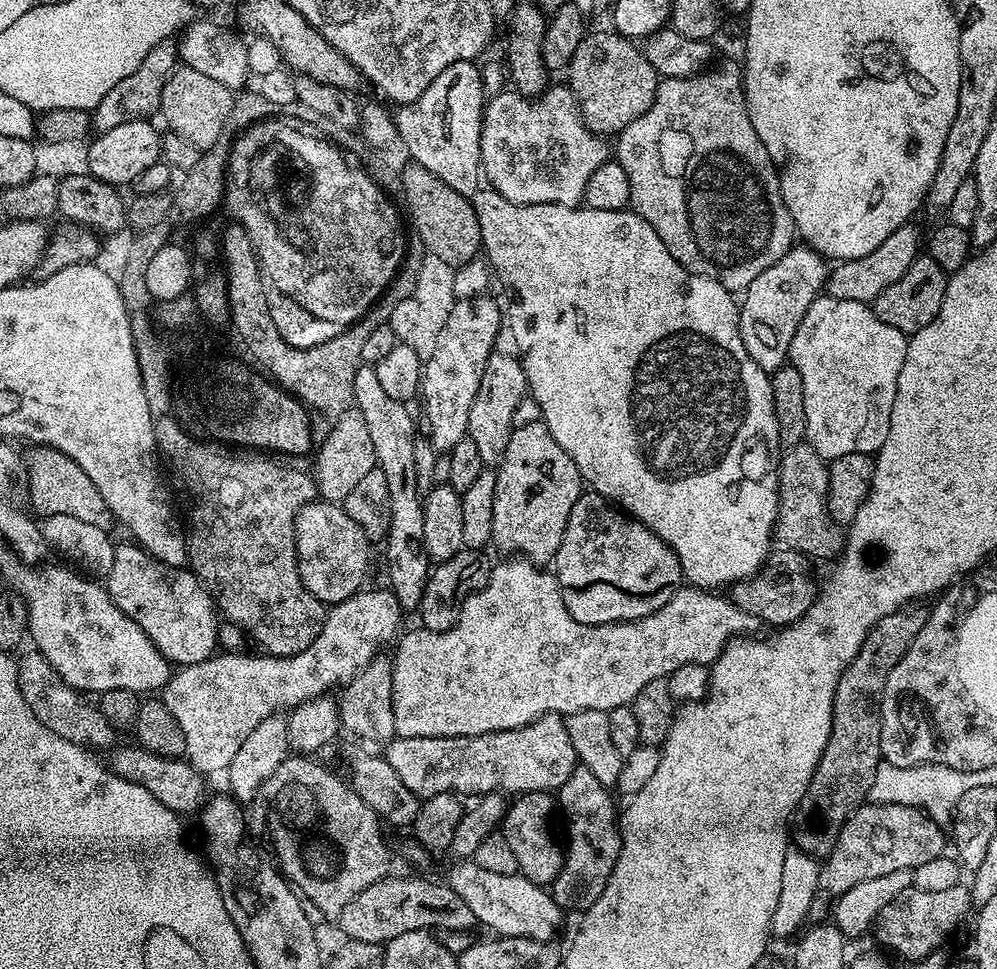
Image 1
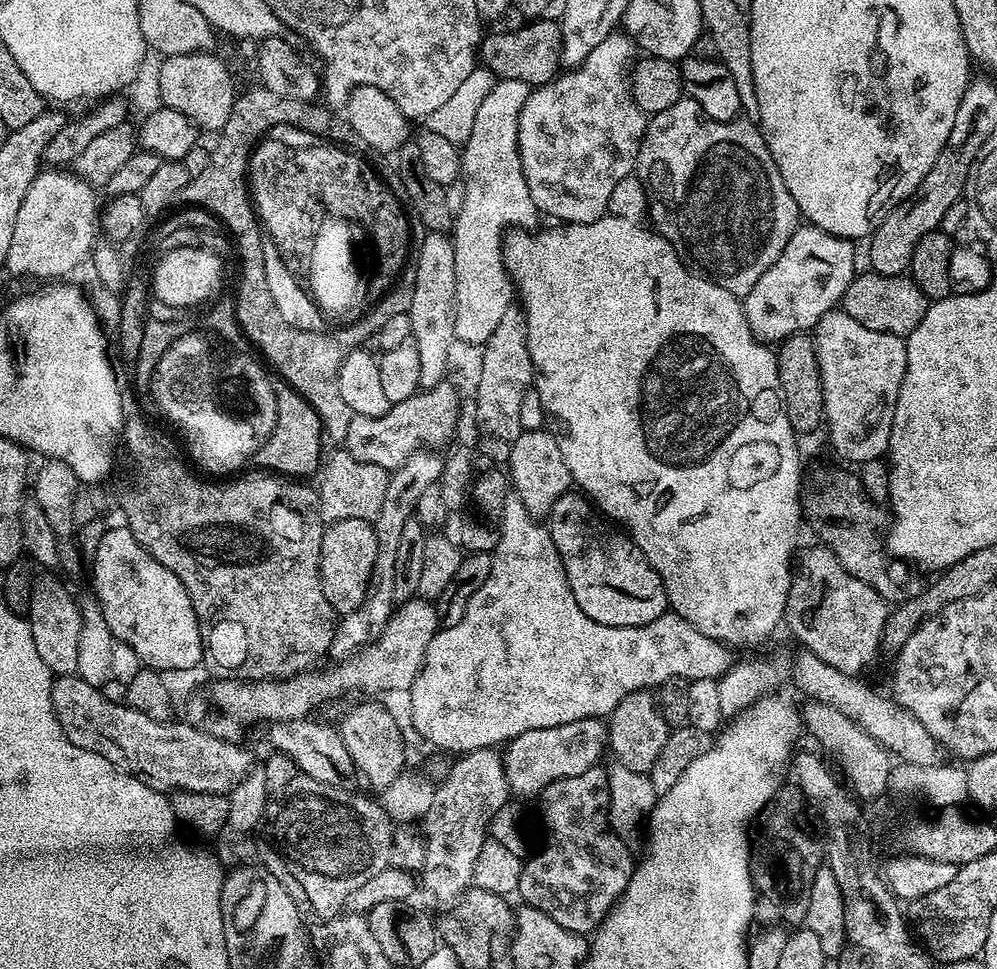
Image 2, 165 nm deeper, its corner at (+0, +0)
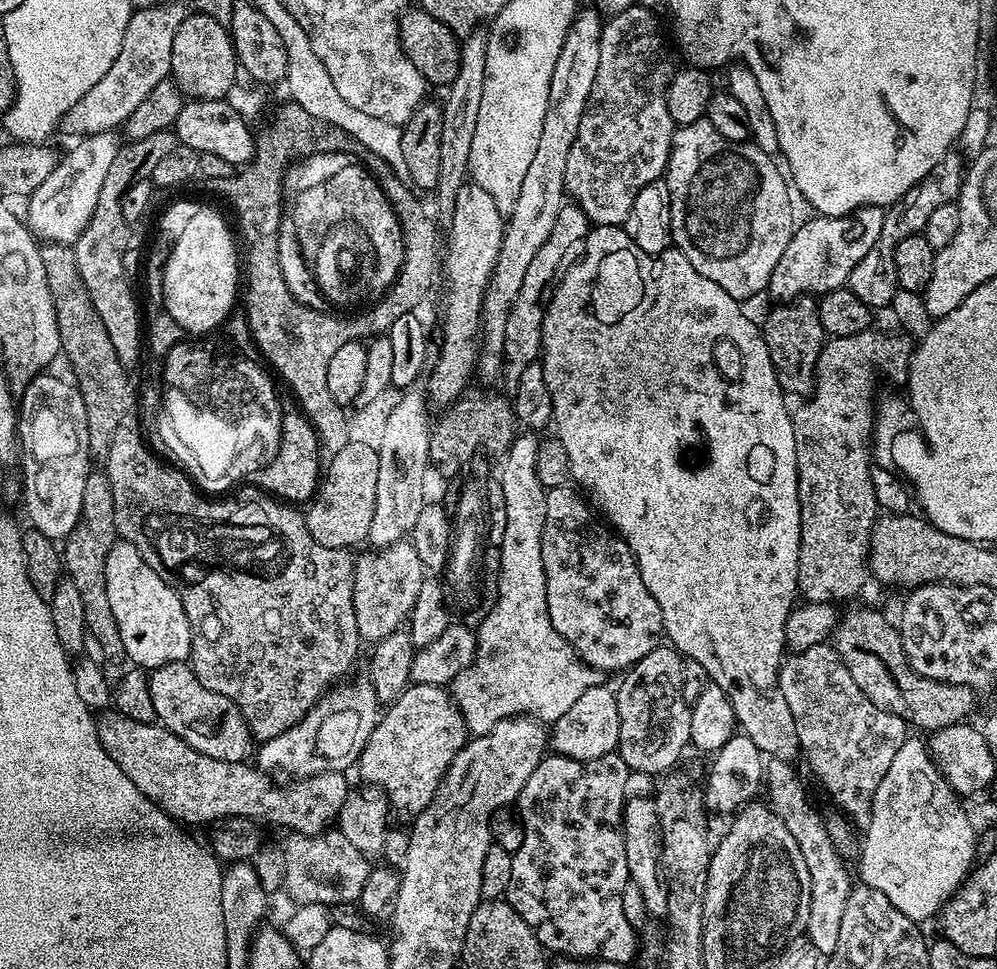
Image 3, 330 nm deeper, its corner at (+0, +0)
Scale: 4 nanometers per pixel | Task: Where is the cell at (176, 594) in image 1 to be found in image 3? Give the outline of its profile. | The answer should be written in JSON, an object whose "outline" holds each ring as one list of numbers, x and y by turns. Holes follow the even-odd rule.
{"outline":[[117,539,110,554,106,554,106,598,110,598,122,646,126,646,128,659,135,667,151,670,191,657,194,637,179,594,150,570,133,544,122,539]]}

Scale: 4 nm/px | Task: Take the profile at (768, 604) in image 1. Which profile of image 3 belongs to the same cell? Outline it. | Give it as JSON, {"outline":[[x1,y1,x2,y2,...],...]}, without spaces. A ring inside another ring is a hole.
{"outline":[[872,608,844,612,834,633,834,647,842,662,846,662,846,670,850,670,854,682,858,682,862,694,866,694,878,710,898,714,898,718,910,722,913,729,925,728,925,733,931,734,969,719,973,693,959,684,943,684,919,676,908,664,897,625,893,621,891,624,882,613]]}

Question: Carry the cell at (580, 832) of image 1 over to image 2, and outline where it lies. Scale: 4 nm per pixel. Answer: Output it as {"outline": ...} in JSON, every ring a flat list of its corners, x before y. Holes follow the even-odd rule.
{"outline":[[597,766,586,770,586,774,574,774,574,778,562,778,558,782,550,782,538,794,540,800,540,828,544,831,544,841,540,849,523,861,524,869,520,875,518,896,529,908,542,910,542,914,550,914,558,926,566,926,566,930,591,934,606,918,617,898,623,894,632,877,634,856,628,853,623,839,617,836,608,826,608,773]]}

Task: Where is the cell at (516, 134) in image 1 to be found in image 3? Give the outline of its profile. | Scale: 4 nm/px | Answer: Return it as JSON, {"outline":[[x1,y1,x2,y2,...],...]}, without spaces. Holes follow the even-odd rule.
{"outline":[[631,6,616,15,609,15,602,24,598,74,594,78,573,145,566,154,564,178,565,193,588,215,593,225,623,225,630,214,630,206,634,206,638,190,651,180,661,179,668,164,674,121,666,106,666,94,674,65,668,57,668,44,660,33,656,15,653,9]]}

